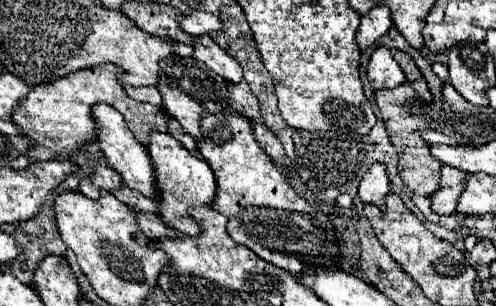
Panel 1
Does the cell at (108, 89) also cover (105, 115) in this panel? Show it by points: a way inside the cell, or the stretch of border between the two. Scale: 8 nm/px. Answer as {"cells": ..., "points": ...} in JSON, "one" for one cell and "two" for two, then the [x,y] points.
{"cells":"two","points":[[96,141],[97,124],[91,118],[90,111],[97,102],[106,102],[123,115],[129,130],[139,139],[141,144],[145,145]]}

